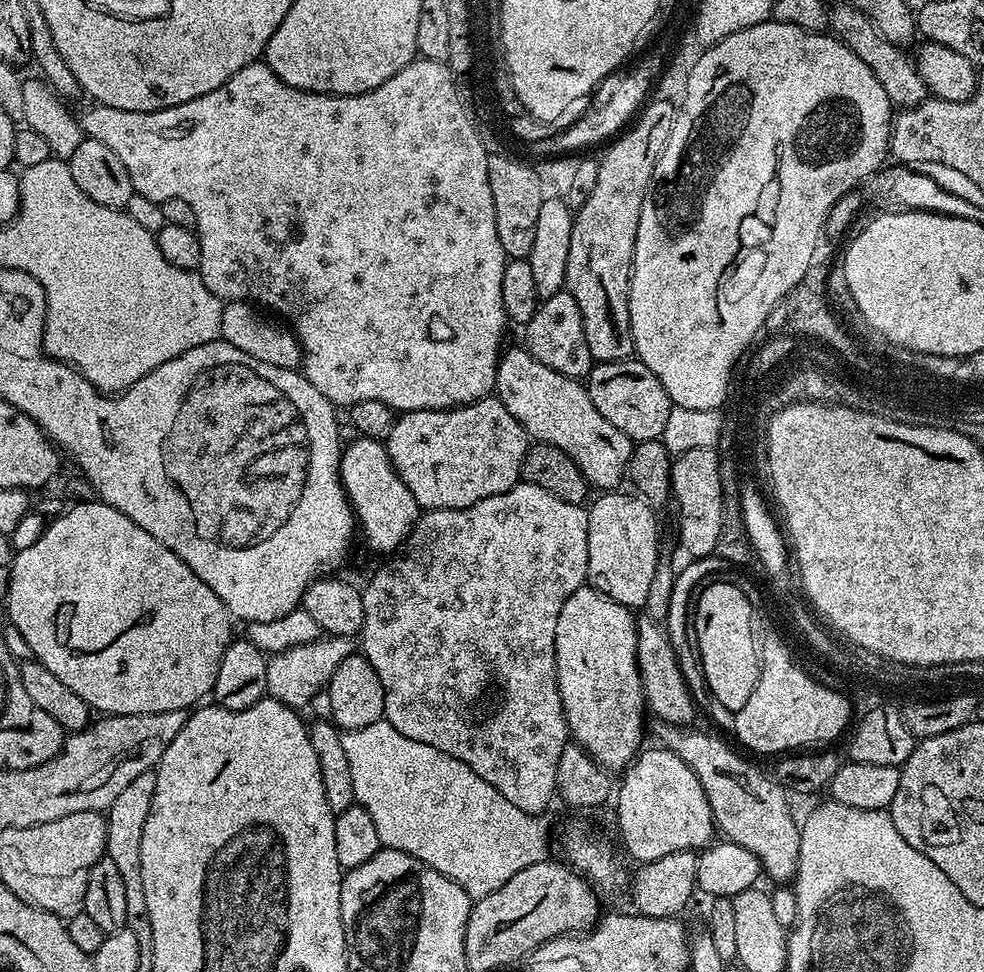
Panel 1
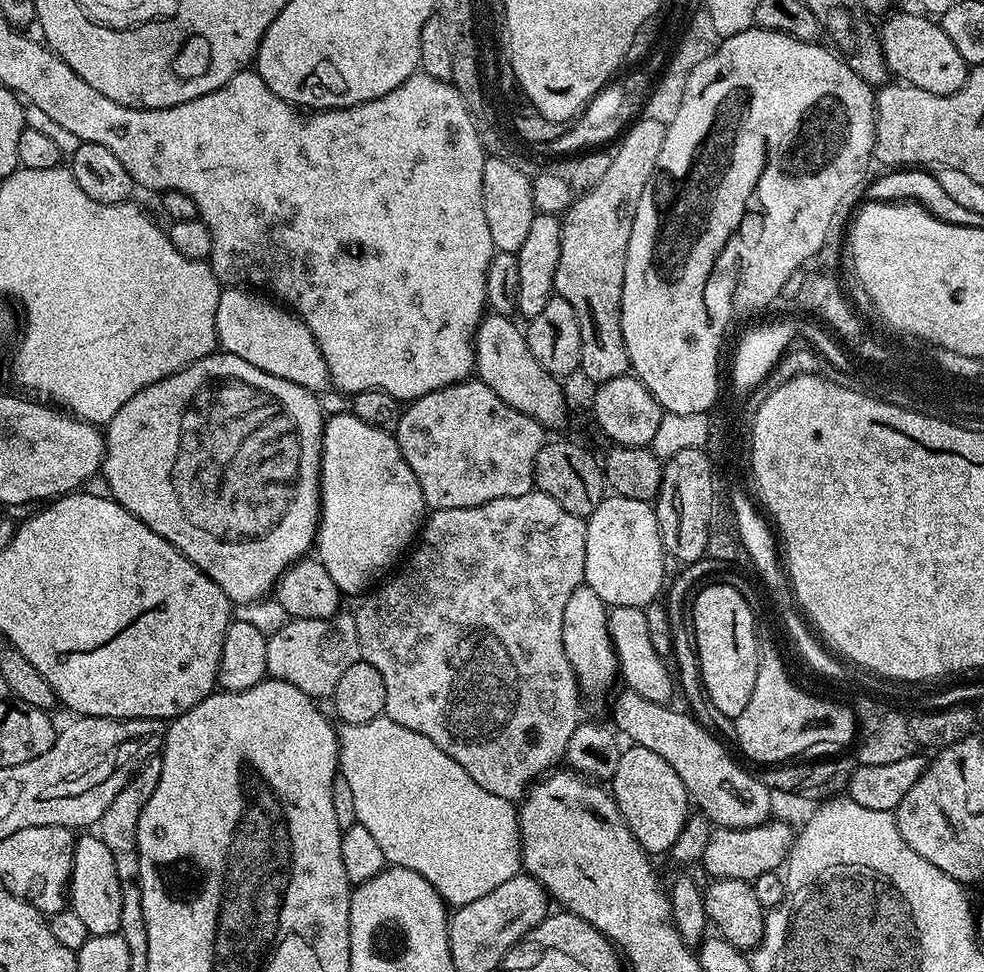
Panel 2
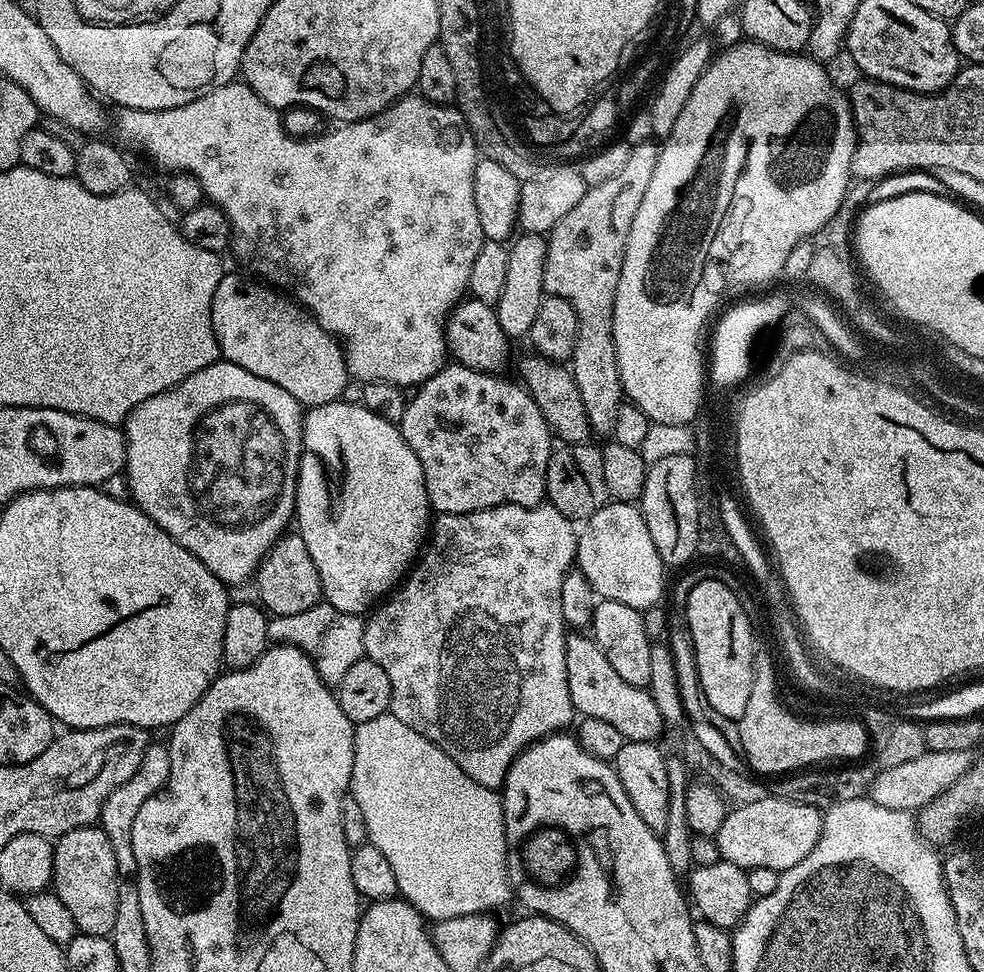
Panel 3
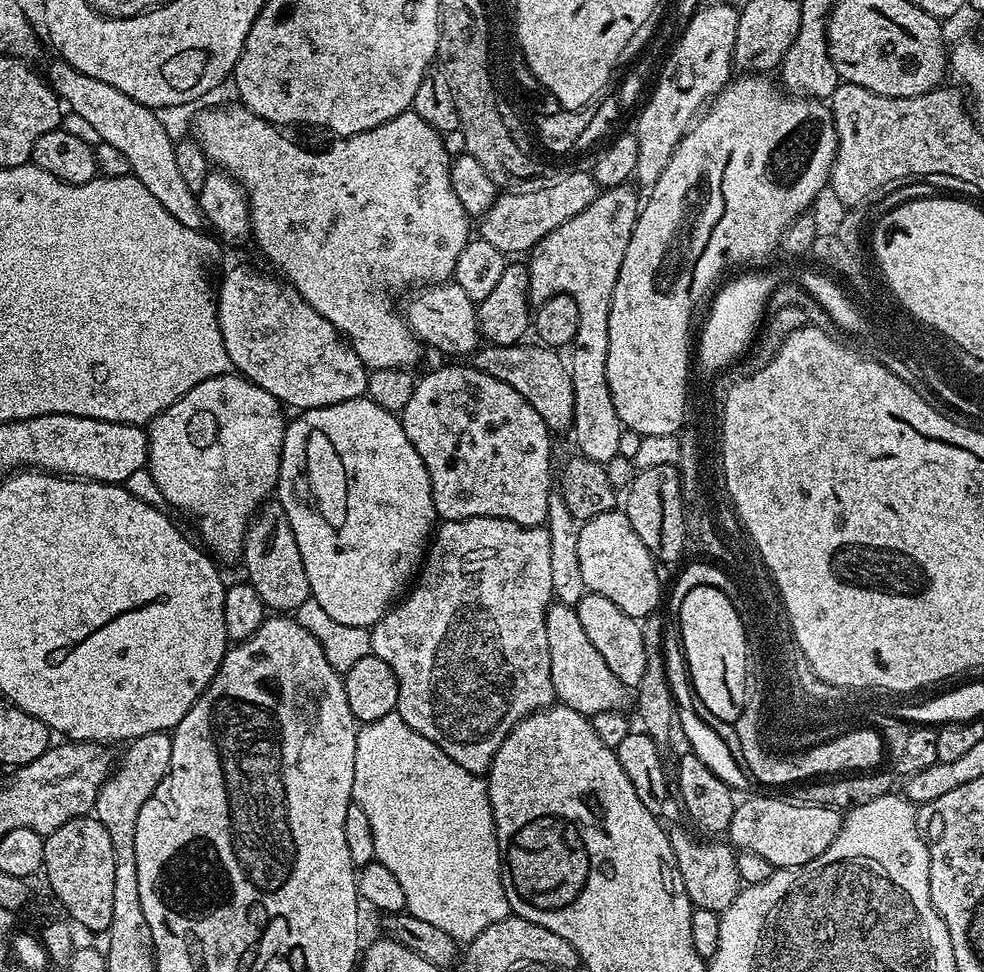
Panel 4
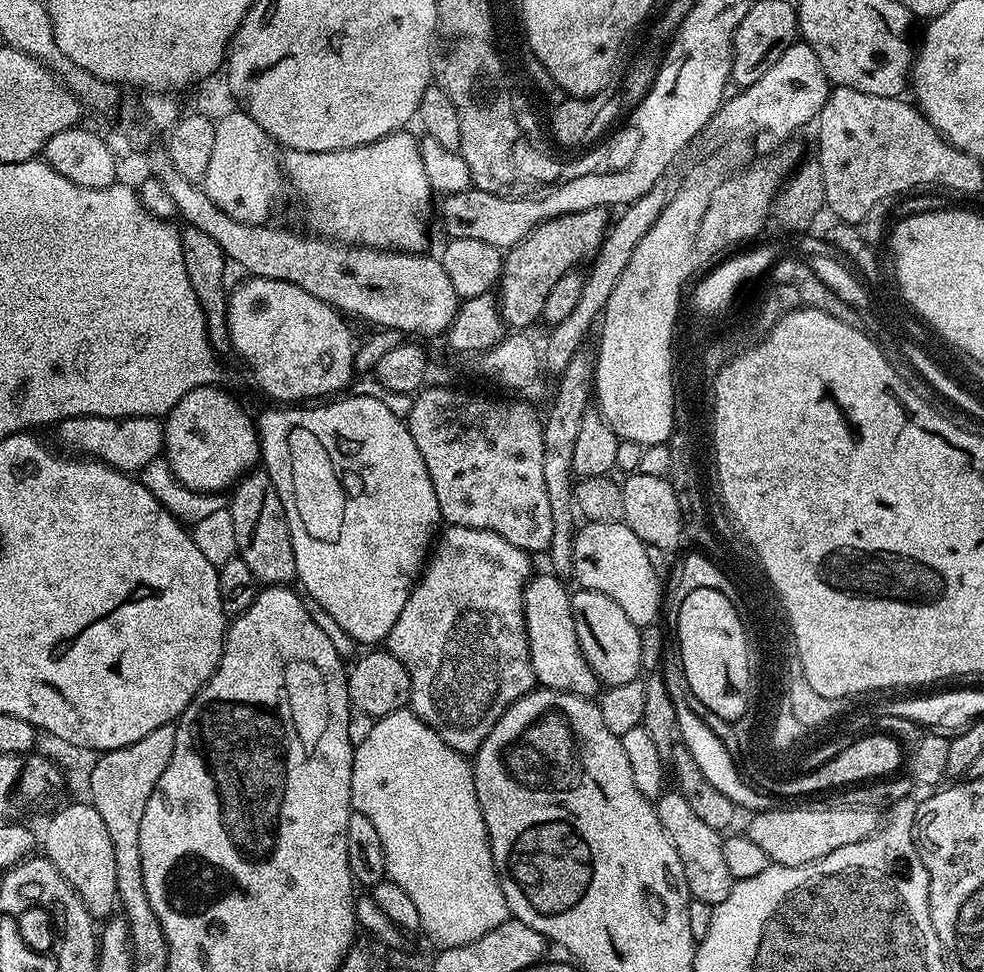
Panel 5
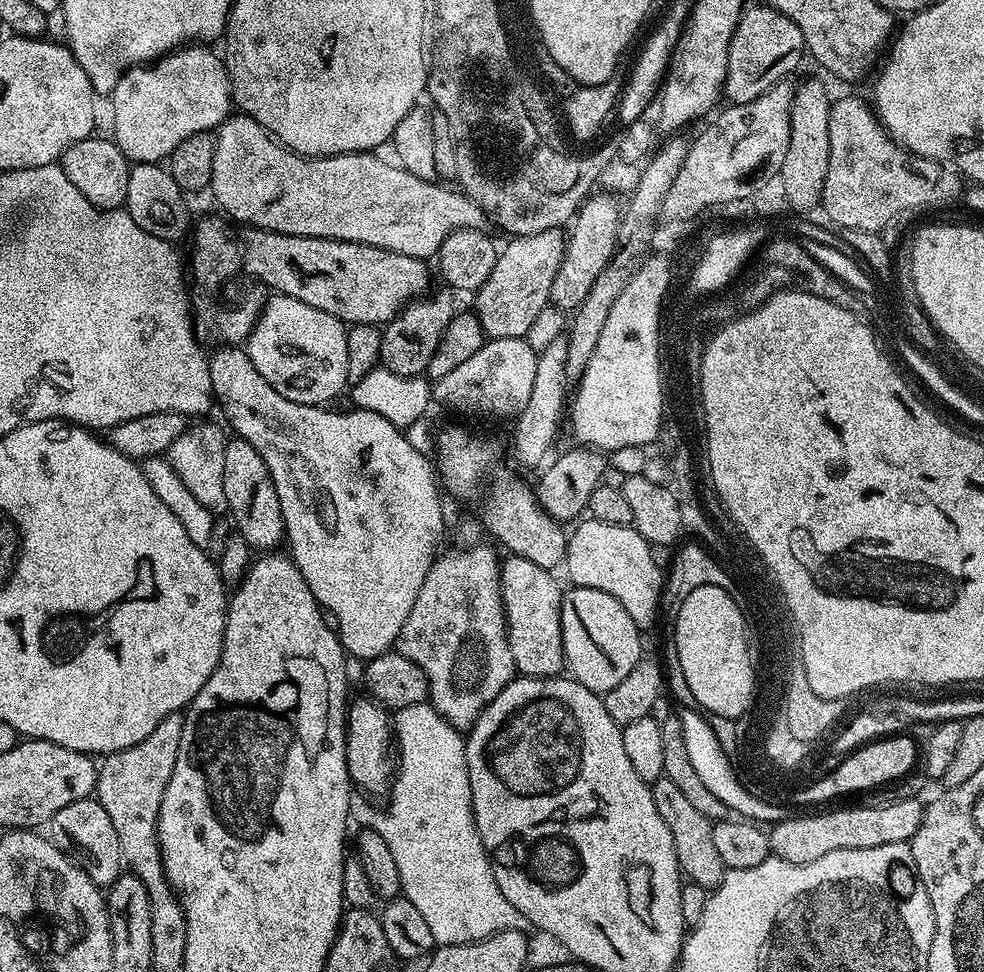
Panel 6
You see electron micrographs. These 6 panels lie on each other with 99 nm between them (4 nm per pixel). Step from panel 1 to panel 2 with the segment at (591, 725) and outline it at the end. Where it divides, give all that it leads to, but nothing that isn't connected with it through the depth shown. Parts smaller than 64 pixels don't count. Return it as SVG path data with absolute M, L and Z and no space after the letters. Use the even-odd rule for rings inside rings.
M581 586L570 594L566 602L566 611L562 614L562 646L566 646L566 658L580 684L585 697L600 696L612 683L617 683L616 651L608 629L609 609L586 586Z

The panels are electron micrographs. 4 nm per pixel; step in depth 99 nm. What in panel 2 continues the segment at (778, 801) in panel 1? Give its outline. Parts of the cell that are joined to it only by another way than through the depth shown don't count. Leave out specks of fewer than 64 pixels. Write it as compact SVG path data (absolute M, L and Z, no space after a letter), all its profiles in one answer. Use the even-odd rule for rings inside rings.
M627 690L621 693L612 704L611 723L617 733L635 747L654 750L654 754L666 758L674 774L682 778L682 786L686 786L689 801L695 807L696 804L700 807L697 809L707 820L711 820L718 828L753 828L768 823L773 815L772 789L760 780L755 771L747 772L742 765L732 761L721 737L709 731L699 719L696 721L673 706L646 702L642 694Z

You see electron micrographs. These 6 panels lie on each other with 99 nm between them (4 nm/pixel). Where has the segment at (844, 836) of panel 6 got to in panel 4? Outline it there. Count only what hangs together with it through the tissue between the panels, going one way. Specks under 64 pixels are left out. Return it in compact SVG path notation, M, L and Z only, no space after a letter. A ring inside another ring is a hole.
M752 796L749 800L741 799L734 810L734 818L730 818L730 826L726 833L733 849L750 854L762 854L762 858L772 864L773 869L802 866L806 862L818 858L818 854L827 850L830 842L834 842L834 838L838 834L842 823L841 809L823 808L789 800L779 800L776 796Z

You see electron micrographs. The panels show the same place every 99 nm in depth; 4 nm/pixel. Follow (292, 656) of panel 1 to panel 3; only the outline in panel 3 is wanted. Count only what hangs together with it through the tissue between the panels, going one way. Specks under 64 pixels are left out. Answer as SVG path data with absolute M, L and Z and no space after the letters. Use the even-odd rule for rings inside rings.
M321 602L300 614L271 617L267 626L271 643L292 644L314 661L319 676L329 684L337 687L346 671L354 662L364 655L364 620L358 615L346 614Z

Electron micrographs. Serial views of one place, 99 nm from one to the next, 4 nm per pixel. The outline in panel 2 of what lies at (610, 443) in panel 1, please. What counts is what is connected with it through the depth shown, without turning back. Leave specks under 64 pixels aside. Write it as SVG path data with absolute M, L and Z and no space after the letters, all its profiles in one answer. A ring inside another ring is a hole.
M485 315L476 328L474 347L476 350L475 375L506 406L514 406L522 414L534 418L545 429L560 428L568 416L568 408L564 405L564 388L559 379L549 372L530 354L525 333L516 325L517 321L510 316Z

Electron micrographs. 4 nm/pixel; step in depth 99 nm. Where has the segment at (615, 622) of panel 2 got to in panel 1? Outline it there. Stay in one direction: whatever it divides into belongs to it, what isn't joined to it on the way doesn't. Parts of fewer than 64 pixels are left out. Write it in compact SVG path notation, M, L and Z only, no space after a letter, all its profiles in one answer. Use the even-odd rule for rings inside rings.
M641 615L636 622L636 661L640 671L640 681L644 687L644 702L649 713L652 712L661 724L688 726L696 716L696 704L692 701L693 689L684 681L682 670L678 666L678 658L668 641L667 631L649 616Z

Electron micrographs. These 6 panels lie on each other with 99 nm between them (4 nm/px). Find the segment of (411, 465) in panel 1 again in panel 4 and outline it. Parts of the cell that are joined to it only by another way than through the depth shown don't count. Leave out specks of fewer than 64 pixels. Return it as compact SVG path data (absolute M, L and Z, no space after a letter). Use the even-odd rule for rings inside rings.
M445 362L440 368L433 368L424 372L416 381L414 394L410 394L410 402L406 402L404 411L399 413L400 425L406 430L406 438L414 446L418 458L426 466L430 474L430 486L432 487L432 497L436 507L436 515L441 521L445 520L465 520L466 518L502 518L510 522L518 522L518 526L527 528L539 528L547 521L548 503L550 494L554 490L554 472L552 476L552 439L553 433L542 420L541 415L531 406L530 402L518 394L513 386L508 386L506 382L500 382L497 378L492 378L490 374L482 370L474 369L464 362Z

